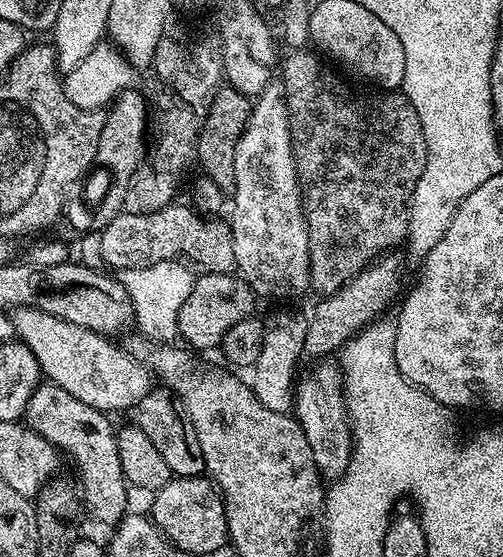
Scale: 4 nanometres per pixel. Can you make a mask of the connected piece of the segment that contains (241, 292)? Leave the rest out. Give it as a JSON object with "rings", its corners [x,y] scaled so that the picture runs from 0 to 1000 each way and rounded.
{"rings":[[[410,488],[388,497],[388,510],[376,533],[362,542],[360,553],[346,569],[350,589],[368,619],[390,625],[421,625],[439,616],[457,592],[457,585],[473,585],[473,578],[495,573],[503,566],[501,551],[513,542],[513,531],[501,522],[491,504],[461,488],[425,492]]]}

